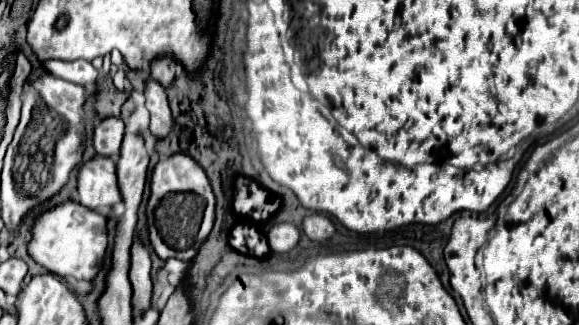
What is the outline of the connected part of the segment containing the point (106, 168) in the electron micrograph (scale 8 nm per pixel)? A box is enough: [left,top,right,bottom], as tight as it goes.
[77,156,121,210]

